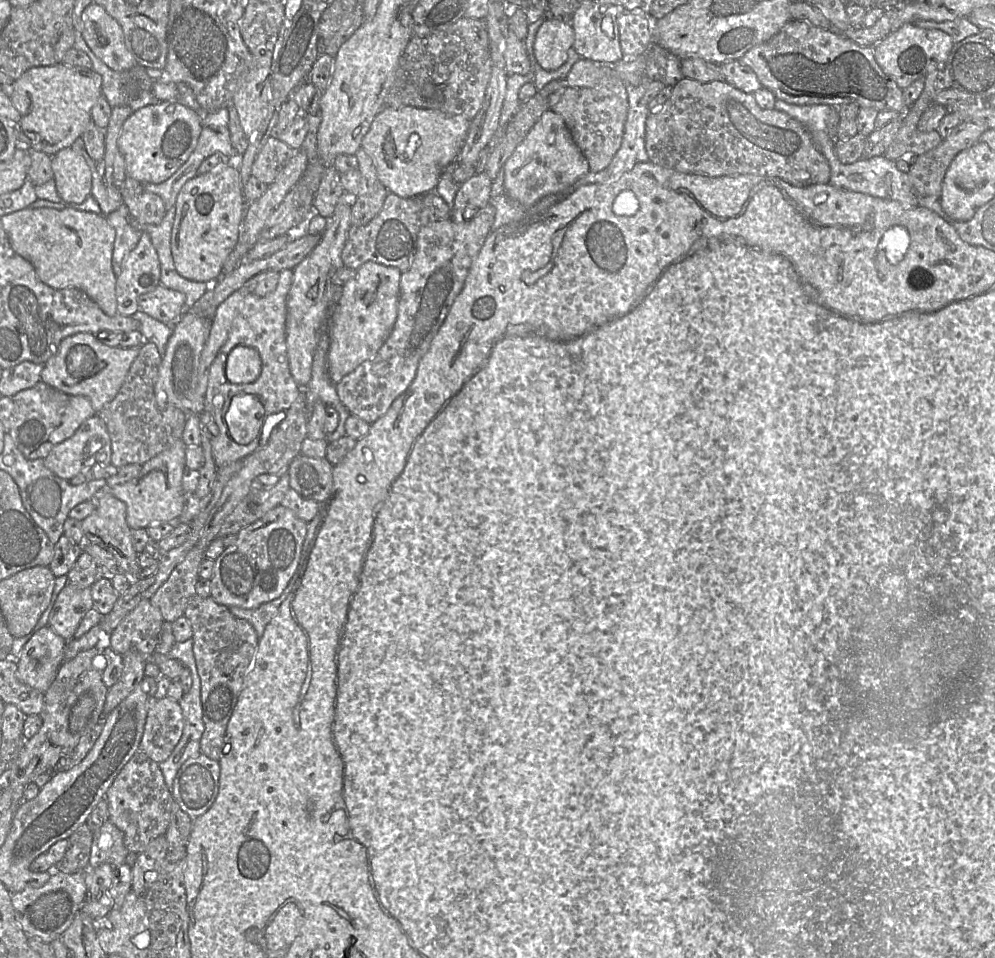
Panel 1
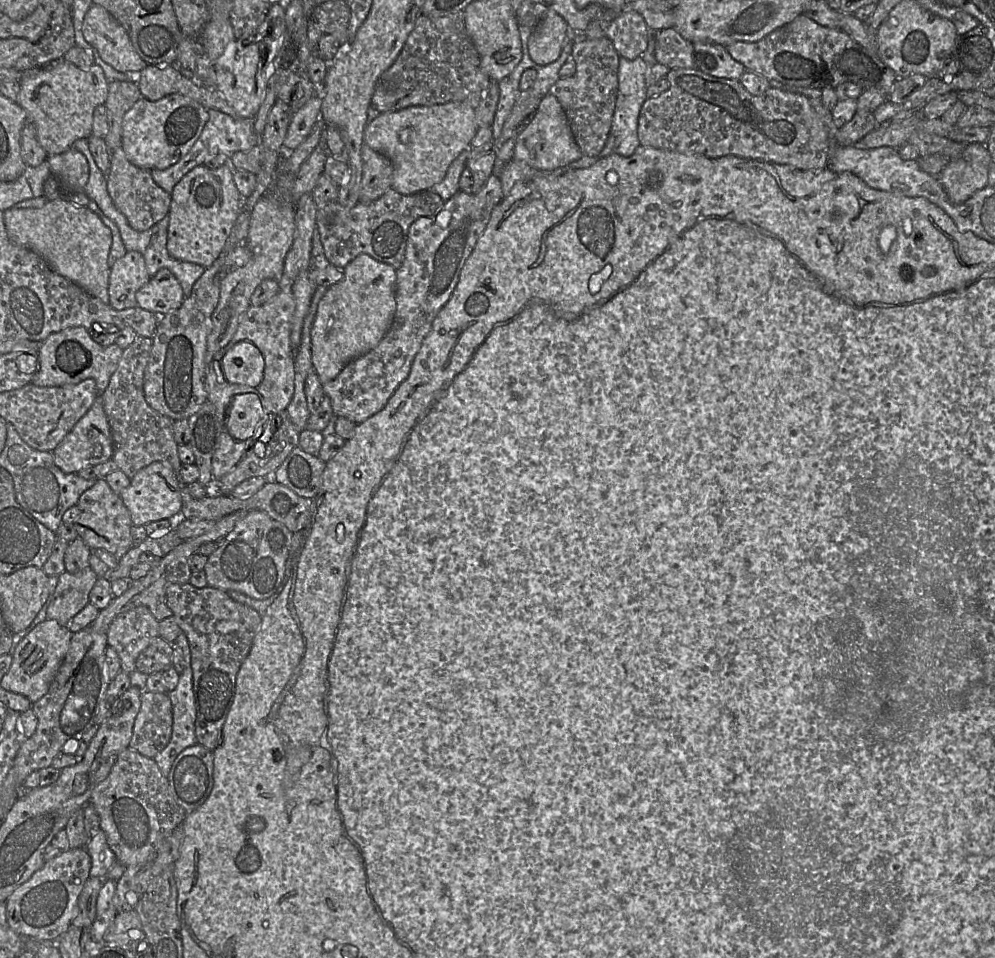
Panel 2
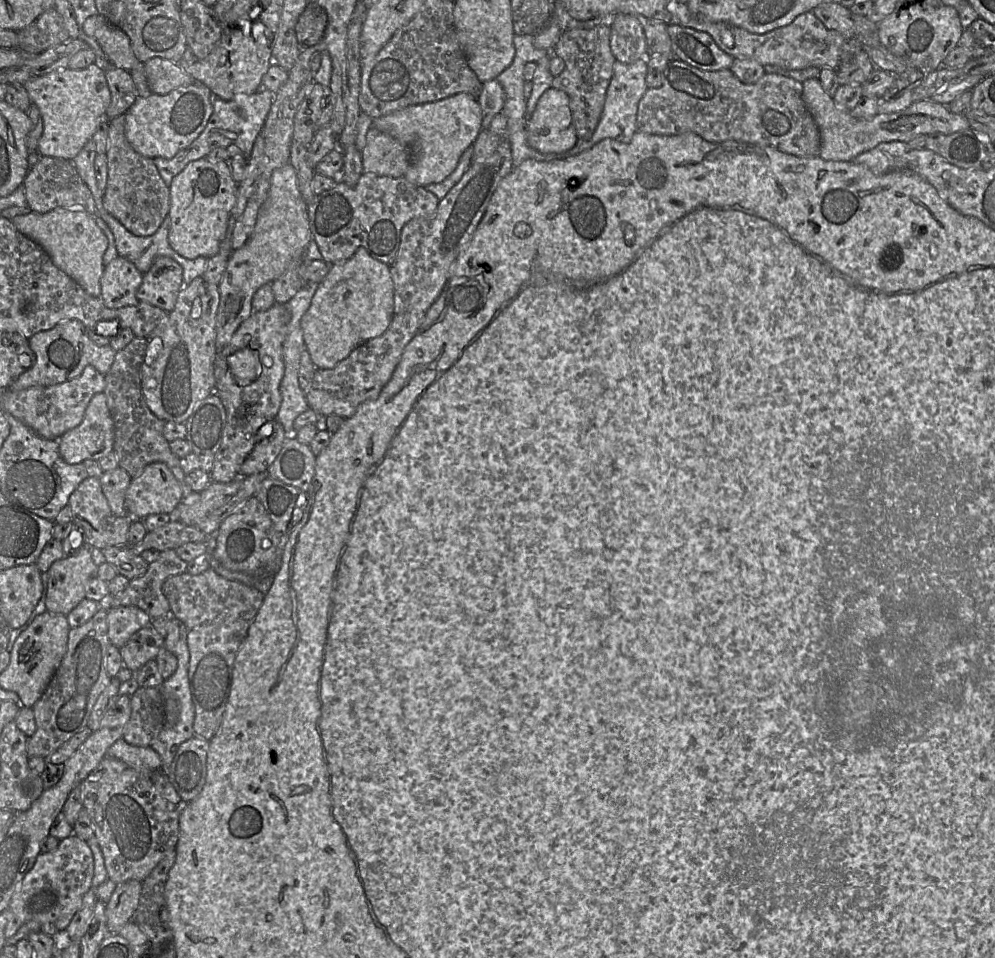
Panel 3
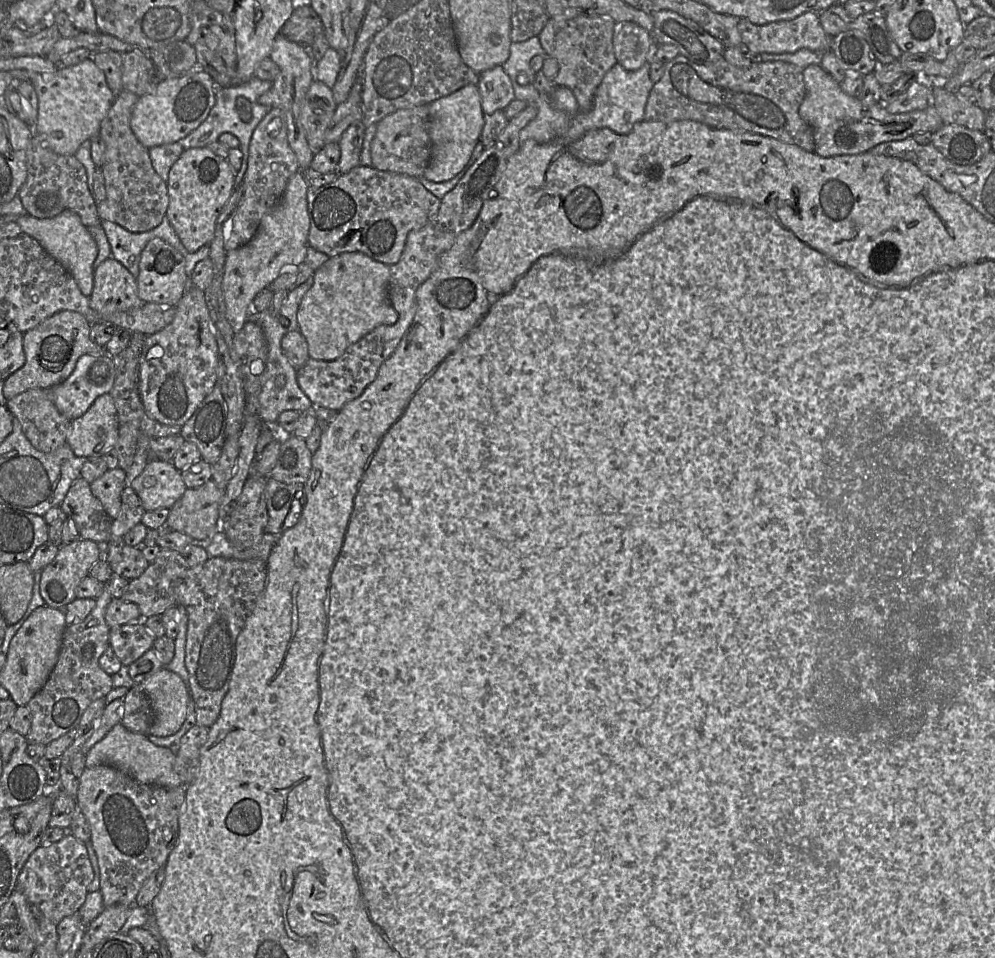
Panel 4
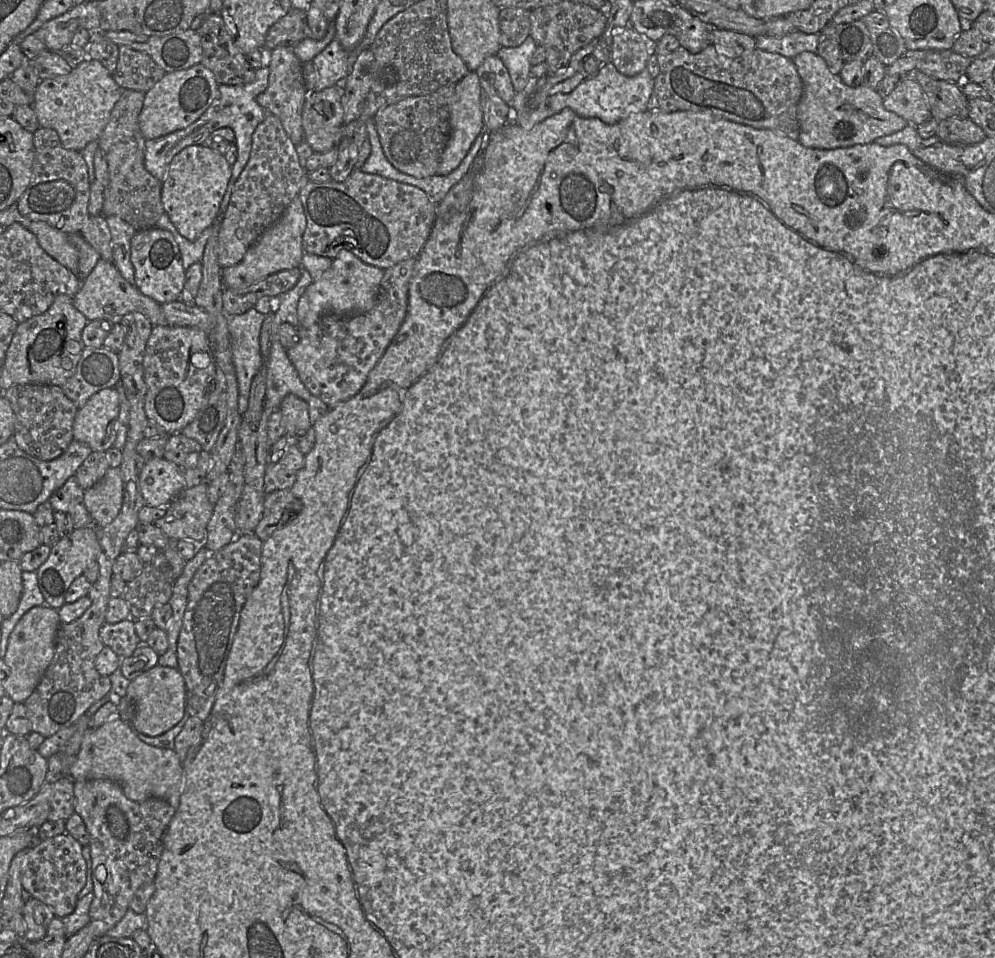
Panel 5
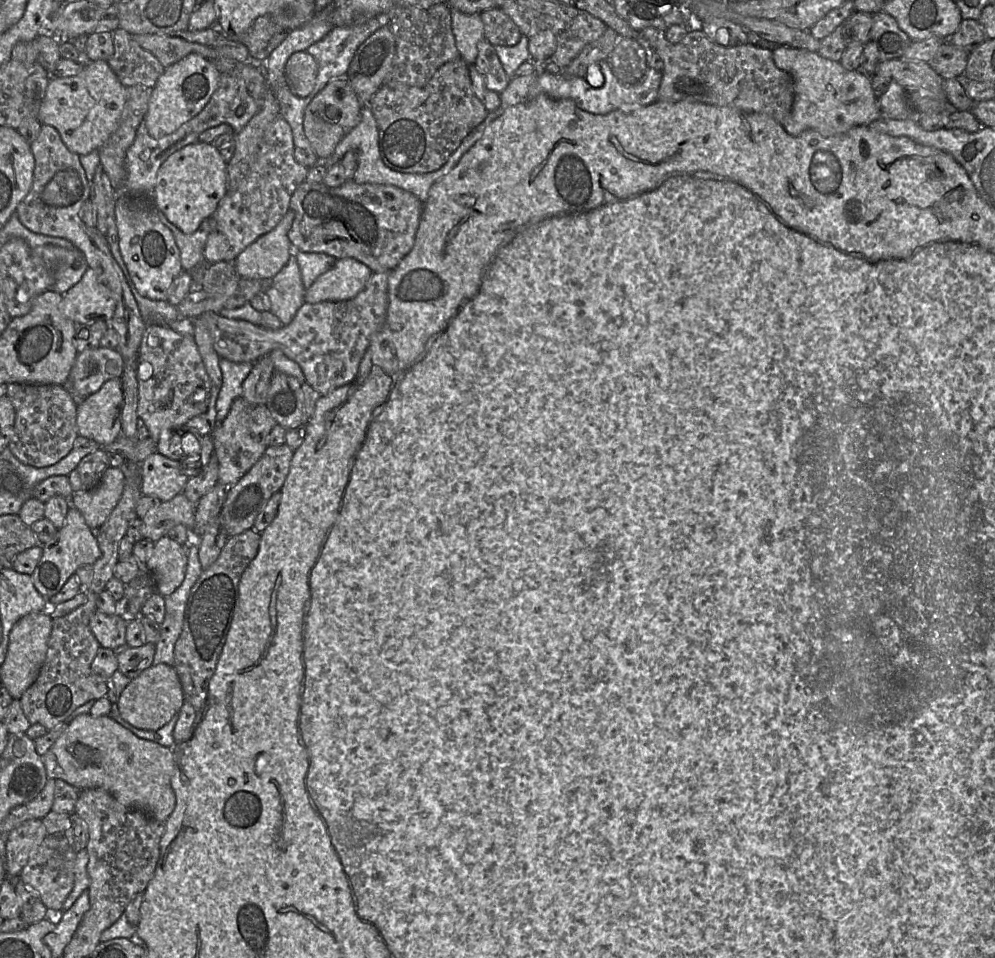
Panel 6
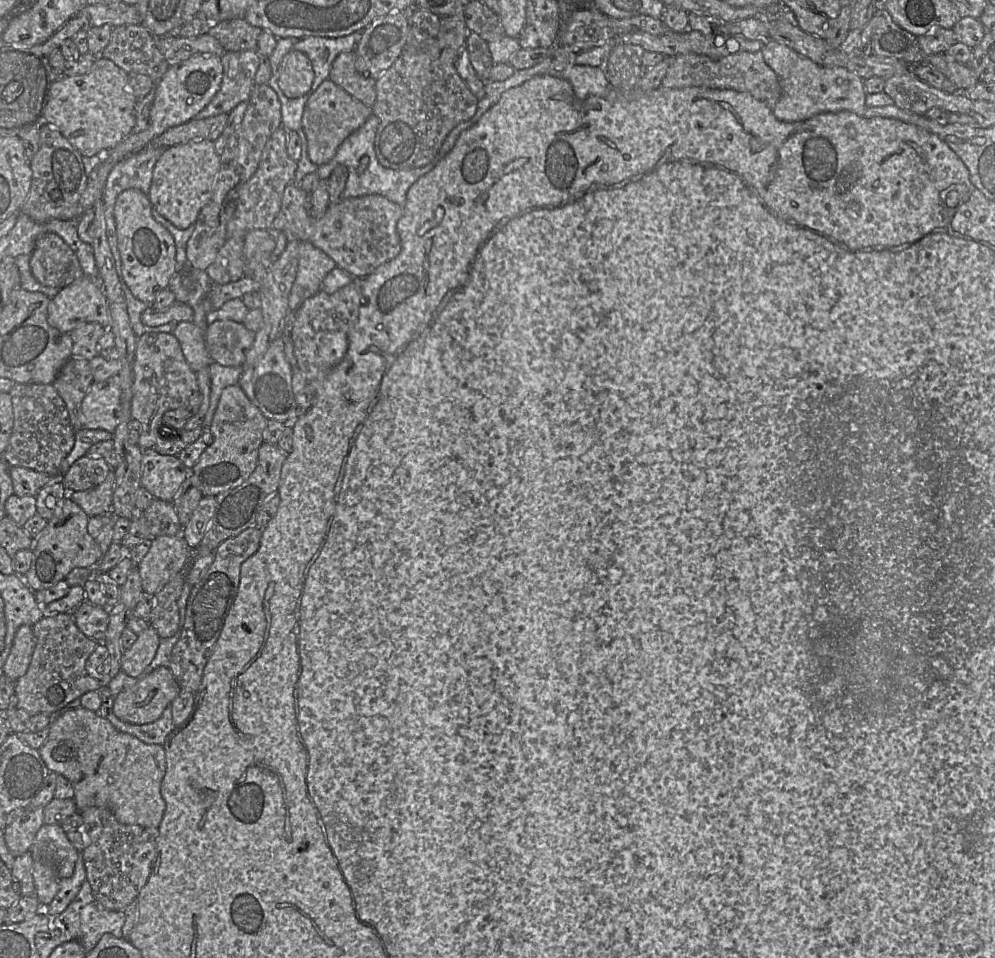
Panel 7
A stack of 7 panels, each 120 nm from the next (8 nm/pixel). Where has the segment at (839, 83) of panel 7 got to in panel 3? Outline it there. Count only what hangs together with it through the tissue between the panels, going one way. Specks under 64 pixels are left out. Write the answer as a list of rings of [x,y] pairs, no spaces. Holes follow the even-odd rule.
[[[809,78],[803,83],[803,101],[813,116],[820,132],[820,157],[831,161],[852,161],[863,152],[875,148],[880,143],[901,141],[909,143],[919,135],[953,134],[970,128],[964,115],[954,114],[948,106],[933,100],[914,102],[905,110],[896,113],[878,113],[871,119],[859,119],[840,109],[833,97],[825,92],[817,78]]]

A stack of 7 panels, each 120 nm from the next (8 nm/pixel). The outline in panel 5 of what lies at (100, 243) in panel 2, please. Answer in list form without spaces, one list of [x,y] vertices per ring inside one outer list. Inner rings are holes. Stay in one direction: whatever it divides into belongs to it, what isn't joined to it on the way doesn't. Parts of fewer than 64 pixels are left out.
[[[31,221],[27,230],[35,235],[41,248],[50,257],[78,276],[79,254],[69,241],[69,234],[41,221]]]

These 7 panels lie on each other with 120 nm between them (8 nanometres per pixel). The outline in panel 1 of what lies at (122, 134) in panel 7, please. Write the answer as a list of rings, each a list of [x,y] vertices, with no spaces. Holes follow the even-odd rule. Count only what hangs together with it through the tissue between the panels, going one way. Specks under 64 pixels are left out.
[[[62,62],[28,69],[15,80],[10,96],[13,106],[21,115],[17,126],[19,145],[49,156],[71,147],[92,122],[91,110],[101,95],[102,76],[92,68],[67,66]]]

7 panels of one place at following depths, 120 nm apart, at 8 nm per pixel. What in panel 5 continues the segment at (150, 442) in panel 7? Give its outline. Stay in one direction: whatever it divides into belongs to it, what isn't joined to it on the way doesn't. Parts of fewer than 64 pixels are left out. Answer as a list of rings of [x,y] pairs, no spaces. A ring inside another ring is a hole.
[[[153,326],[144,352],[143,373],[146,384],[144,411],[147,419],[155,422],[166,435],[181,432],[203,409],[215,389],[216,362],[209,336],[198,328]]]

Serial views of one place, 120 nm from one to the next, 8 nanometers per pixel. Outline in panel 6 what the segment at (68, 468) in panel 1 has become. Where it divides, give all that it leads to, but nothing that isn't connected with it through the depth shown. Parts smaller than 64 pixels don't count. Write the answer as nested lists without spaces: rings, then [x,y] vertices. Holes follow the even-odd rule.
[[[120,379],[106,381],[77,407],[77,433],[103,447],[122,432],[123,392]]]

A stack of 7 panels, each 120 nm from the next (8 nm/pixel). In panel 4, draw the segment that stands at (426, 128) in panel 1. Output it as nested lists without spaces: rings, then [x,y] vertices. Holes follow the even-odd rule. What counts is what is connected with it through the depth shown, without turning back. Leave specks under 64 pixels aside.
[[[477,85],[463,86],[457,91],[428,104],[427,131],[432,142],[431,157],[423,177],[435,183],[452,179],[467,163],[480,139],[484,114]]]

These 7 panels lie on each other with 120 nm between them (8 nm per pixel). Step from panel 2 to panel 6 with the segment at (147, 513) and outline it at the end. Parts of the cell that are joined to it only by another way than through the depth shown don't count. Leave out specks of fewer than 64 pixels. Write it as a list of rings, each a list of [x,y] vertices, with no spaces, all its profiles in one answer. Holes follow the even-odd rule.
[[[153,453],[141,463],[141,492],[156,496],[161,502],[183,493],[188,481],[179,461]]]

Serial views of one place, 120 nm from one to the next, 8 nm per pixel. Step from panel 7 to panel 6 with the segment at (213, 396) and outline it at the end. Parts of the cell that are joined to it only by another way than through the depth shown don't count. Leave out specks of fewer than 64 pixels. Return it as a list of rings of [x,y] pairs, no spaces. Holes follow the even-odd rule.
[[[220,358],[222,386],[216,401],[216,425],[220,425],[227,416],[232,402],[243,396],[243,381],[249,375],[253,363],[235,363]]]

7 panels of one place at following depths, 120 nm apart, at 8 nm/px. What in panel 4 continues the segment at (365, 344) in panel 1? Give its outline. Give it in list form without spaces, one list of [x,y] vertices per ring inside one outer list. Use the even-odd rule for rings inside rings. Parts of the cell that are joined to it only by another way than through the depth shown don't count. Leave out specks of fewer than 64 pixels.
[[[346,252],[329,258],[315,270],[313,277],[314,283],[297,311],[300,332],[307,341],[311,358],[335,360],[375,327],[397,321],[397,312],[388,296],[389,266],[361,252]]]

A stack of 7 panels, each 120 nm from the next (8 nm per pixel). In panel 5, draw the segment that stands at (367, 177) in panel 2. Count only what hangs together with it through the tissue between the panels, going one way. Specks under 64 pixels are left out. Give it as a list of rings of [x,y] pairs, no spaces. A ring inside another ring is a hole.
[[[456,84],[442,86],[422,96],[406,97],[380,109],[373,120],[386,159],[398,171],[417,177],[437,174],[442,153],[450,137],[449,107]]]

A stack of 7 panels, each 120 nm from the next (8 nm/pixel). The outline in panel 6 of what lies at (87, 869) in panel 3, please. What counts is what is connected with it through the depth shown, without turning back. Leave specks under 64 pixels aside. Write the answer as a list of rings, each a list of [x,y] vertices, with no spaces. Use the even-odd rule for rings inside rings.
[[[47,835],[23,867],[19,880],[39,893],[42,903],[49,911],[63,911],[63,903],[74,886],[76,856],[77,852],[64,835]]]

